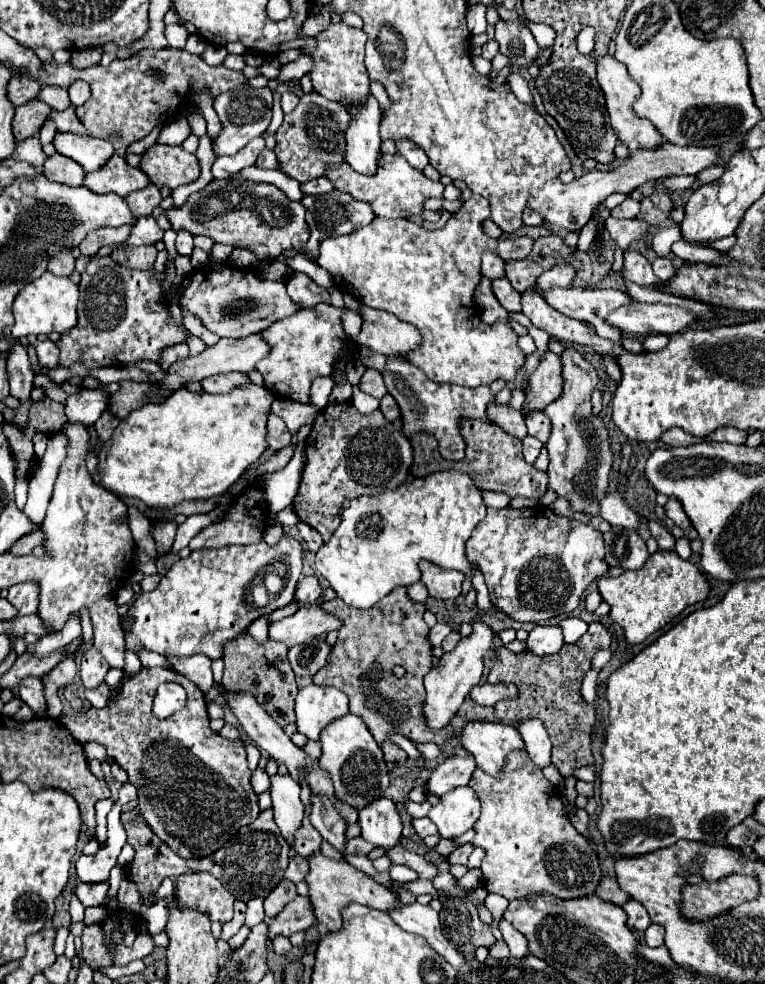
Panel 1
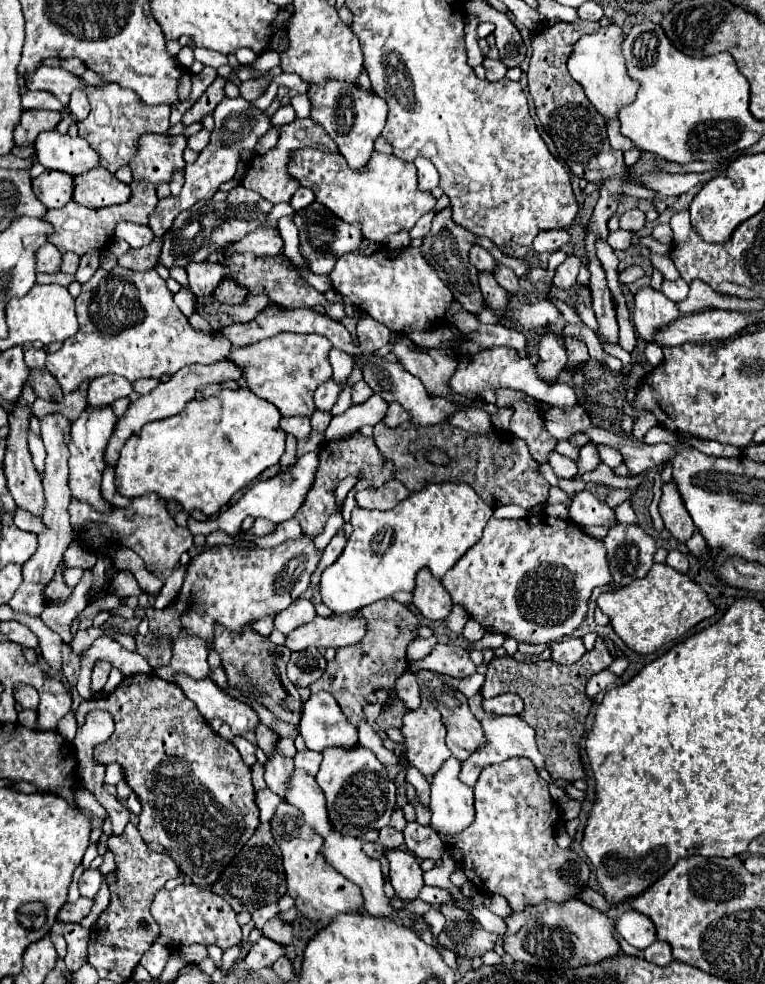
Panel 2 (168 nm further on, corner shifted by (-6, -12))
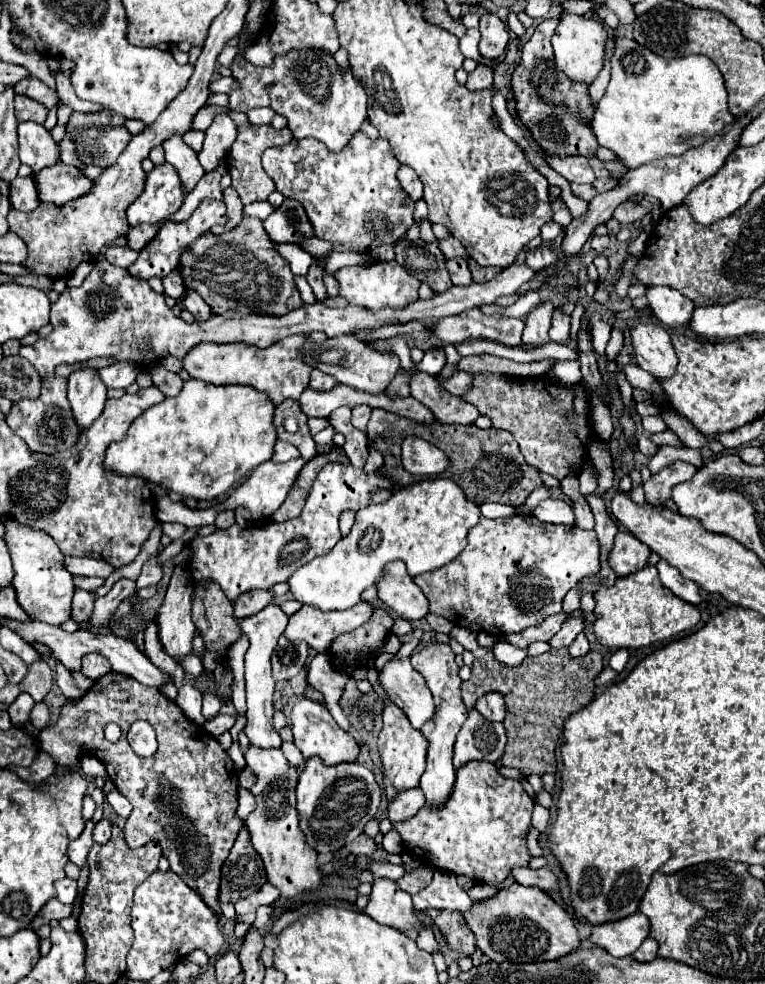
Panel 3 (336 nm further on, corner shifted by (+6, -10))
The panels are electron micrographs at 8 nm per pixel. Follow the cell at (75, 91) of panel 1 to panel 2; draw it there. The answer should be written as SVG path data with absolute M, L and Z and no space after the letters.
M75 91L75 93L73 93L71 103L69 103L69 111L71 111L71 115L73 115L77 121L83 121L83 119L89 115L91 105L89 105L85 93L81 93L81 91Z

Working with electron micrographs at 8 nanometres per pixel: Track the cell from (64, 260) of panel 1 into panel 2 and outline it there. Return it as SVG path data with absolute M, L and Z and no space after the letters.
M45 243L37 251L37 271L41 273L59 273L63 263L63 255L57 251L53 243Z

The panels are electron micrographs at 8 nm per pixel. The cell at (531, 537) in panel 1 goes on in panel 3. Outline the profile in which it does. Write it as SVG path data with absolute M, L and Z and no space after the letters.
M513 515L513 517L507 517L507 519L487 519L487 517L481 517L479 523L469 531L469 543L467 547L459 553L459 557L455 557L451 563L443 565L441 569L435 569L431 573L421 573L417 575L413 581L417 583L417 587L423 591L423 595L429 599L429 613L433 615L441 615L445 619L449 619L453 625L461 625L461 627L467 627L475 633L491 633L491 635L505 635L505 633L517 633L517 631L523 631L525 627L531 627L533 623L541 623L541 619L545 619L545 615L553 615L557 611L561 611L561 601L565 597L565 593L575 587L583 577L589 577L589 575L597 575L599 571L599 541L597 541L597 535L595 531L585 531L577 525L573 527L565 527L565 525L549 525L549 523L541 523L539 519L533 519L533 515Z

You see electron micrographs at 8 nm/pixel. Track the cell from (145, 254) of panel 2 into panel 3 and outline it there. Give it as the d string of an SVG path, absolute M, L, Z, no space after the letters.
M109 247L105 251L105 259L111 263L111 265L117 265L117 267L129 267L135 259L137 259L137 251L129 249L129 247Z

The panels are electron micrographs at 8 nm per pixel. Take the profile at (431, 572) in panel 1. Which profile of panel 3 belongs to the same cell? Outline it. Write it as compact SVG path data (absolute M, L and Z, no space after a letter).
M393 561L385 565L383 577L375 585L377 585L377 597L387 607L397 611L399 617L417 621L429 613L427 609L429 601L425 599L421 589L413 583L413 579L407 575L403 561Z

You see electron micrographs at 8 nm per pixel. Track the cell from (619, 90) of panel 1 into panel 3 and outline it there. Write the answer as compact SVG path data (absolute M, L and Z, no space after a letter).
M563 15L559 19L555 35L551 37L557 67L561 67L561 71L565 71L565 75L569 75L569 79L573 81L593 83L593 79L599 75L603 67L605 39L607 39L607 31L601 21L585 19L581 15Z

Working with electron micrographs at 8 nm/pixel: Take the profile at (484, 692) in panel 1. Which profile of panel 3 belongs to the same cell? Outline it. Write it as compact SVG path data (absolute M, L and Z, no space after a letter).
M487 693L477 703L475 709L487 719L487 721L503 721L505 719L505 701L503 695Z

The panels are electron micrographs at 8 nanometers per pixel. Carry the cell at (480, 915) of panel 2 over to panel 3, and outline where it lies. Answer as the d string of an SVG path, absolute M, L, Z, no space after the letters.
M435 871L433 881L429 887L419 891L413 897L413 905L417 911L425 911L429 907L433 909L449 909L449 911L469 911L471 899L455 881L455 875L451 871Z

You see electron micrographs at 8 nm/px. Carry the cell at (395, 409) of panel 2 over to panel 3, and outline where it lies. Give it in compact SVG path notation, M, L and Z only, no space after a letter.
M399 369L397 371L397 375L395 375L395 379L389 383L389 387L387 387L387 395L399 395L399 397L407 397L409 395L409 379L411 379L411 375L415 373L415 369L411 369L409 373L407 371L403 371L403 369Z

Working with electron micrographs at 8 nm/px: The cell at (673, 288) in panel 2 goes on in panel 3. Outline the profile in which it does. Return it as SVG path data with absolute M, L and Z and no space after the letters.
M653 287L647 291L649 305L653 309L653 315L671 327L687 327L693 317L693 301L685 299L679 291L673 291L669 287Z

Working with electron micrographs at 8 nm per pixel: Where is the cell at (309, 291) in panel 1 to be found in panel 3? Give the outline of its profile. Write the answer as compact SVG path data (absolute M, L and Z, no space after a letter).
M243 215L241 223L227 233L203 233L199 239L189 243L179 259L179 275L185 291L197 291L215 315L239 311L281 317L291 309L297 309L299 305L295 305L297 287L293 273L289 263L275 251L273 245L275 243L265 233L263 221L249 215Z

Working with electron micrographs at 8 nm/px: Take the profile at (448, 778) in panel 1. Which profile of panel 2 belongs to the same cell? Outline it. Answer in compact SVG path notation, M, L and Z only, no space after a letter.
M505 715L505 717L485 717L481 721L485 737L487 737L487 745L477 749L467 761L463 761L461 771L459 771L459 779L473 787L481 769L492 764L499 764L512 757L529 757L537 769L545 769L545 755L539 751L537 747L537 739L535 739L535 729L531 725L527 725L525 721L521 721L517 715Z

